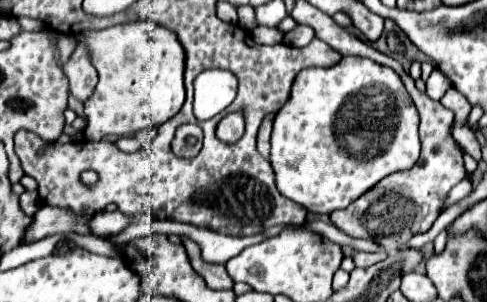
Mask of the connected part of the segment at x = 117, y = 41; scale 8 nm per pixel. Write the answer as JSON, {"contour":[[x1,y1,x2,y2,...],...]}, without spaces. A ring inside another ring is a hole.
{"contour":[[134,21,126,25,114,25,104,31,88,33,88,47,92,51,92,61,98,71,98,85,88,101,84,101,84,115,88,127,84,131,86,139,98,141,106,135,128,137,146,127,156,127,174,117,184,105,184,49,176,39,176,33,170,29,156,25,154,21]]}

